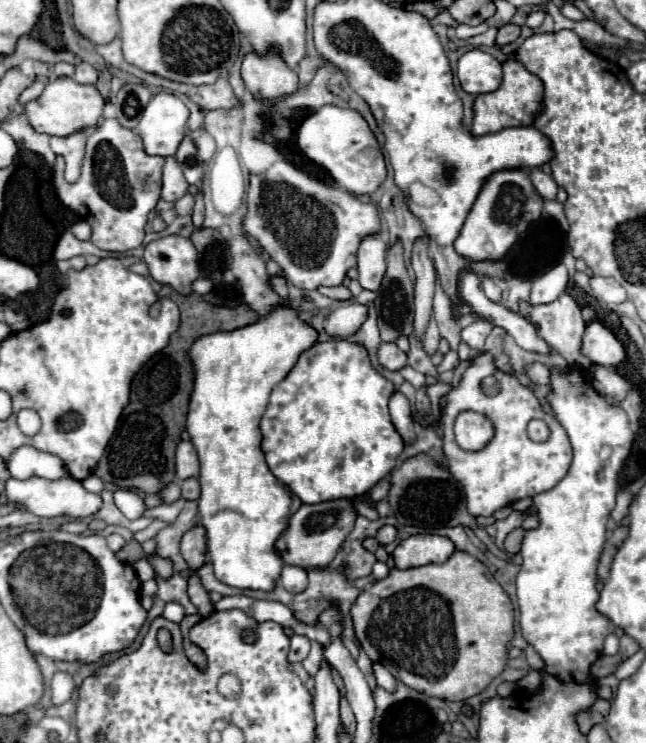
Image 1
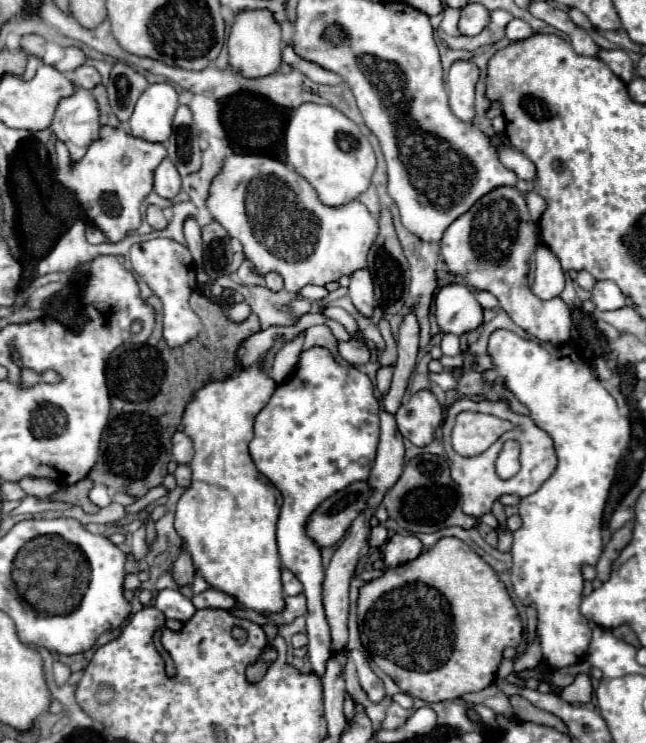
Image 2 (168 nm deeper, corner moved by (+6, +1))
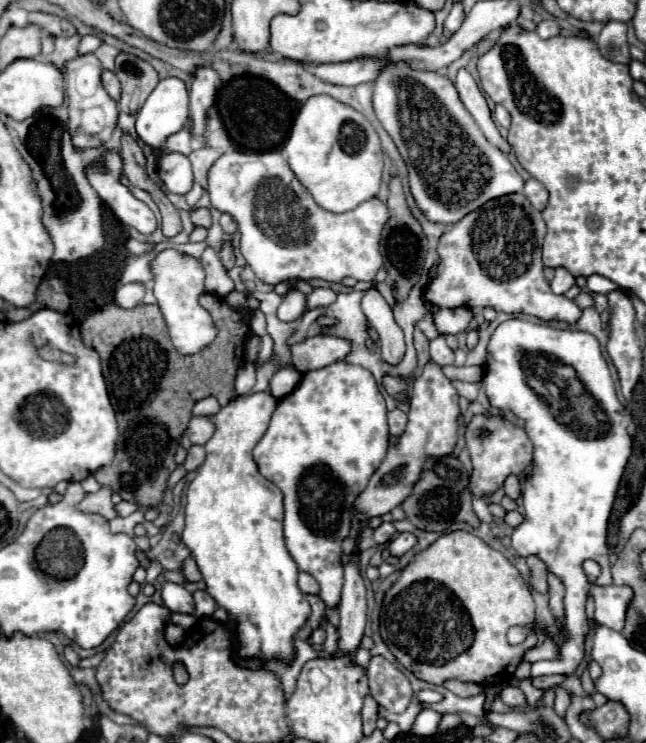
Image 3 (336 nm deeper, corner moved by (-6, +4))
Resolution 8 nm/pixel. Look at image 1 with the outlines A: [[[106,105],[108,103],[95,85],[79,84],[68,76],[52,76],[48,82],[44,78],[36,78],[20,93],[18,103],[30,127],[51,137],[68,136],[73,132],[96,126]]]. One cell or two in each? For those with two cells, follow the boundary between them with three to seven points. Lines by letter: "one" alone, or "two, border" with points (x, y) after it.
A: two, border (46, 82), (41, 92), (21, 107)

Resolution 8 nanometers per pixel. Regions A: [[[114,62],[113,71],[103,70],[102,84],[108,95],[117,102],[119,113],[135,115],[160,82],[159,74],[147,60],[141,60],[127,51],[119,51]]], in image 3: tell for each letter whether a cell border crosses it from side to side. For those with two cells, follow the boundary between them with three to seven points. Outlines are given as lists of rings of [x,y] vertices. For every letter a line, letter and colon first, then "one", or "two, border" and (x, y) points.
A: two, border (113, 70), (120, 85), (118, 103)

